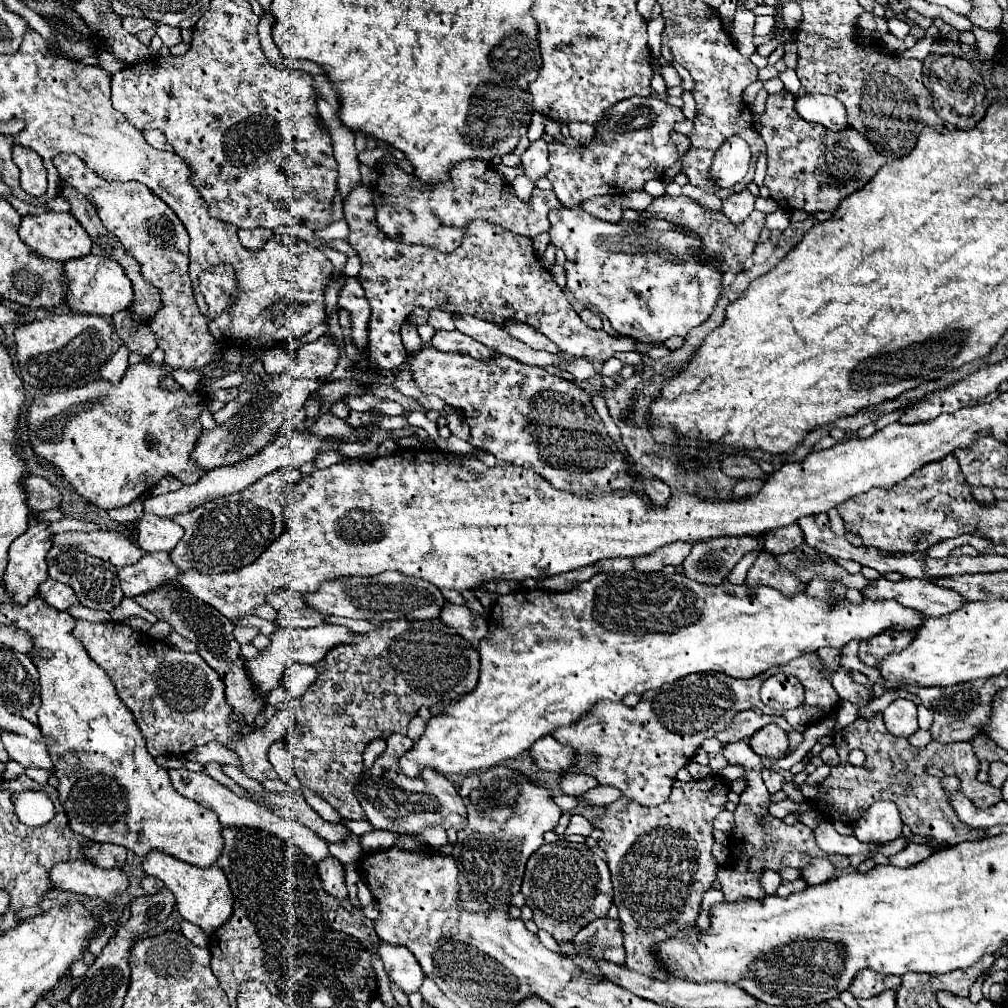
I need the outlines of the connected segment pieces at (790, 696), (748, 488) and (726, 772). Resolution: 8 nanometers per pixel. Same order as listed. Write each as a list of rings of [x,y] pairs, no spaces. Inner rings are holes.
[[[772,675],[762,683],[760,691],[762,701],[768,701],[768,707],[776,711],[796,709],[804,701],[804,687],[792,675]]]
[[[740,479],[734,487],[734,495],[736,499],[746,499],[750,495],[756,495],[762,489],[762,481],[750,481],[750,479]]]
[[[728,765],[724,769],[717,772],[717,775],[723,777],[727,782],[733,782],[744,777],[745,771],[738,765]]]

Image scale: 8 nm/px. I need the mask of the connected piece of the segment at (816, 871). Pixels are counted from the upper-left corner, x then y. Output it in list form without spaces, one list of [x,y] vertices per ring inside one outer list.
[[[812,859],[810,867],[802,867],[800,877],[808,883],[808,885],[820,885],[826,883],[828,879],[832,879],[834,875],[838,875],[836,867],[826,861],[826,859]]]

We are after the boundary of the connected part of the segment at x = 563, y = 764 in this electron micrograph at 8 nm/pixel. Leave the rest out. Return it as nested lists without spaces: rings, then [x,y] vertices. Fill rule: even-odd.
[[[552,735],[538,739],[530,747],[530,753],[532,753],[532,757],[540,769],[554,771],[558,775],[564,773],[566,769],[570,769],[576,761],[576,751],[570,745],[558,743]]]

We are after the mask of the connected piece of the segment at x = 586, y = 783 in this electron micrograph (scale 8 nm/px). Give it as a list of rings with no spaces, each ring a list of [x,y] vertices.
[[[566,773],[562,777],[562,783],[560,785],[562,785],[562,791],[566,795],[578,797],[578,795],[590,791],[592,787],[596,787],[598,781],[592,775],[586,775],[586,773]]]

